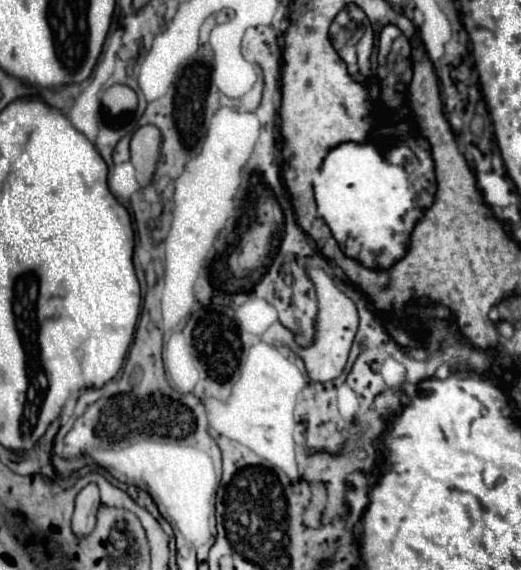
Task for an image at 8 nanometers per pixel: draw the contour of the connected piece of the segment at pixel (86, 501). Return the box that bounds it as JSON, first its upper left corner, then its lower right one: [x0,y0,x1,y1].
[72,484,100,538]

